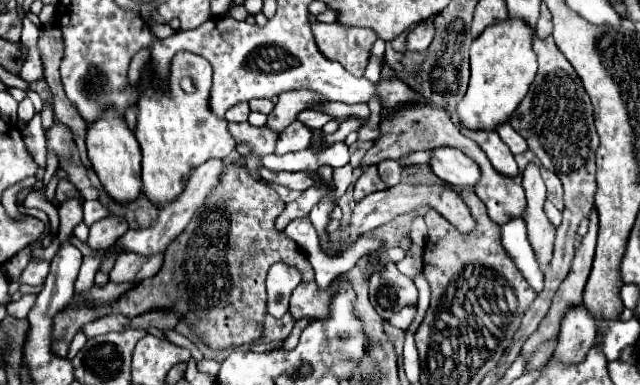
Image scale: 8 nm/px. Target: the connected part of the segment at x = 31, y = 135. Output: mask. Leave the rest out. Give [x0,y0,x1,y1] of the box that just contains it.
[22,113,47,168]

